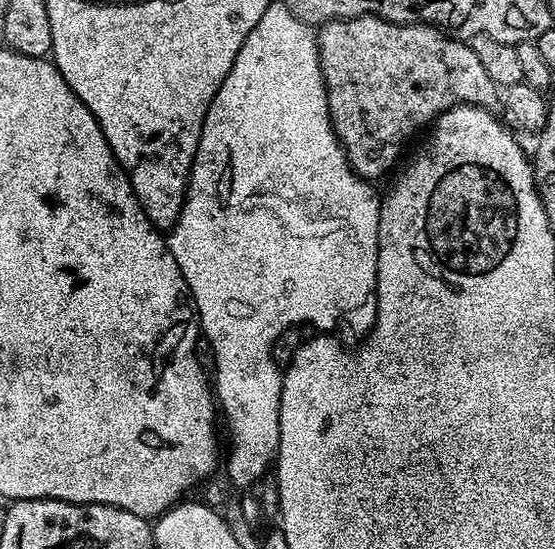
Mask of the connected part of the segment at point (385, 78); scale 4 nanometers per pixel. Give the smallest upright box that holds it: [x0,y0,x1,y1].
[316,16,498,182]

